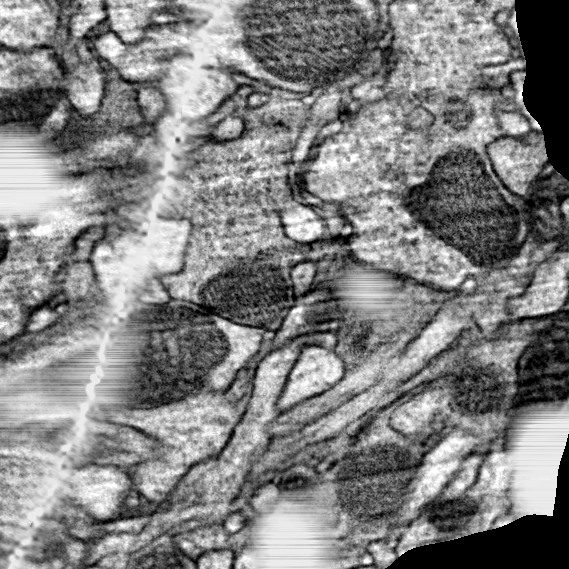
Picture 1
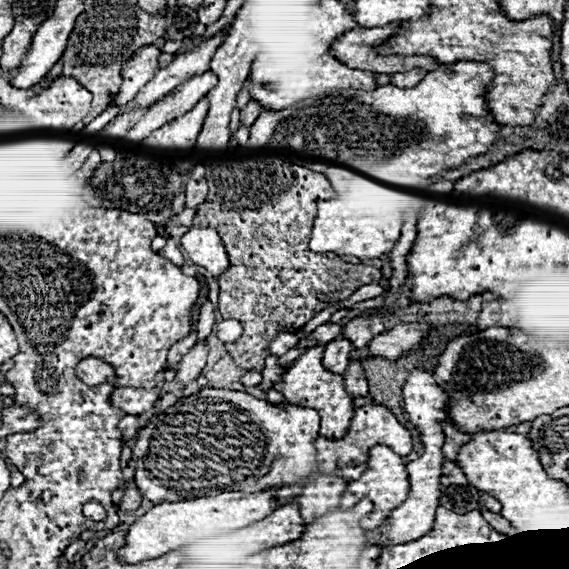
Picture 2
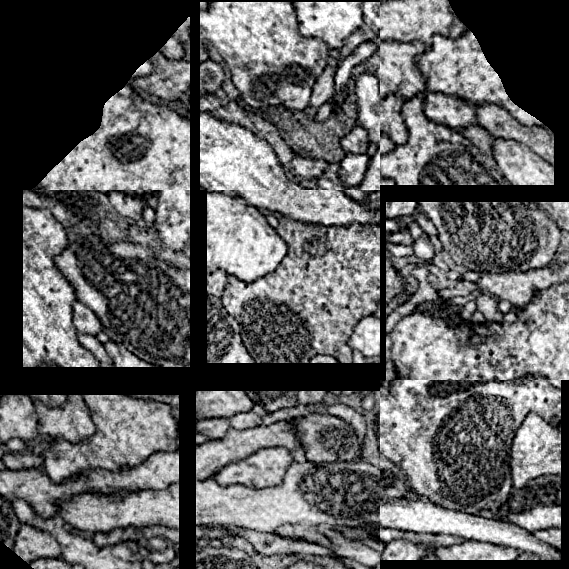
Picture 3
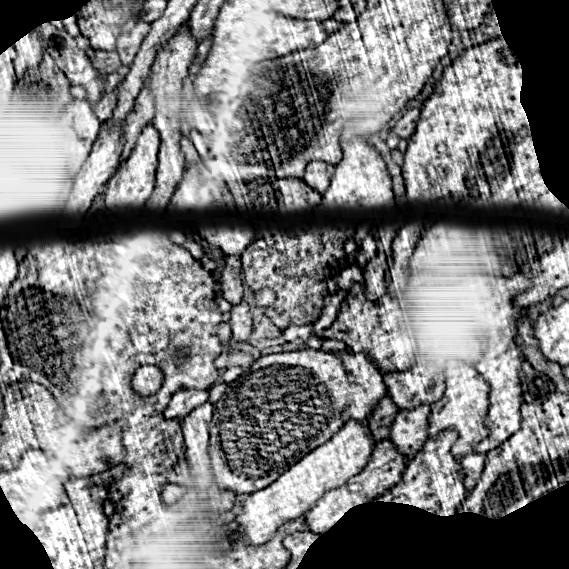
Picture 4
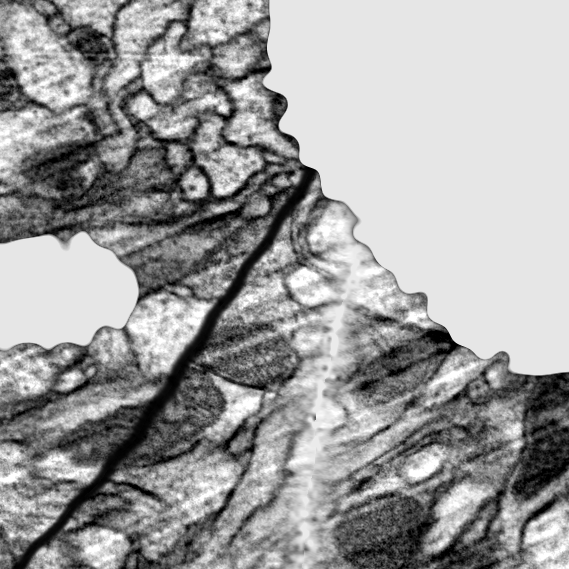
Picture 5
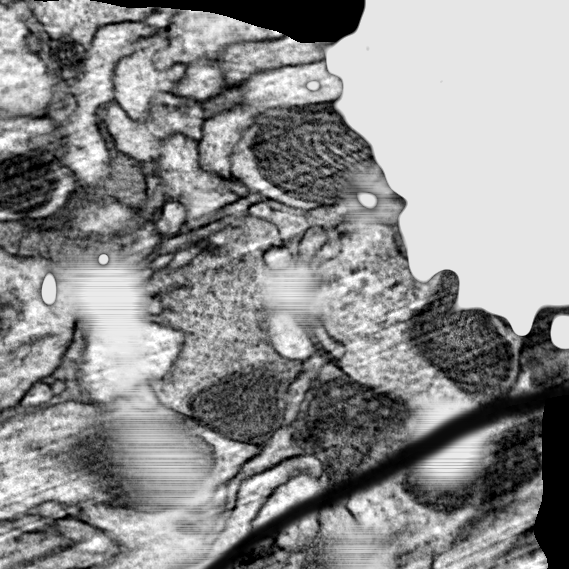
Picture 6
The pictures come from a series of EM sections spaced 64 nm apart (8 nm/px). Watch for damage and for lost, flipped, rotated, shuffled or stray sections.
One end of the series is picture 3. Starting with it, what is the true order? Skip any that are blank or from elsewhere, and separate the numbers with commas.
3, 5, 1, 2, 6, 4

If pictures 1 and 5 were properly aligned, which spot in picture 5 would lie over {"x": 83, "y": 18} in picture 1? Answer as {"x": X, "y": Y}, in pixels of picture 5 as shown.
{"x": 115, "y": 77}

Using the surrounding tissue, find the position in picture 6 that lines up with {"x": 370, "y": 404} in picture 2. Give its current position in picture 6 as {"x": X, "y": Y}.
{"x": 145, "y": 163}

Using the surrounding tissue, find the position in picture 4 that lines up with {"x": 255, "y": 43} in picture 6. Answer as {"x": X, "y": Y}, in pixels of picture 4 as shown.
{"x": 375, "y": 492}

